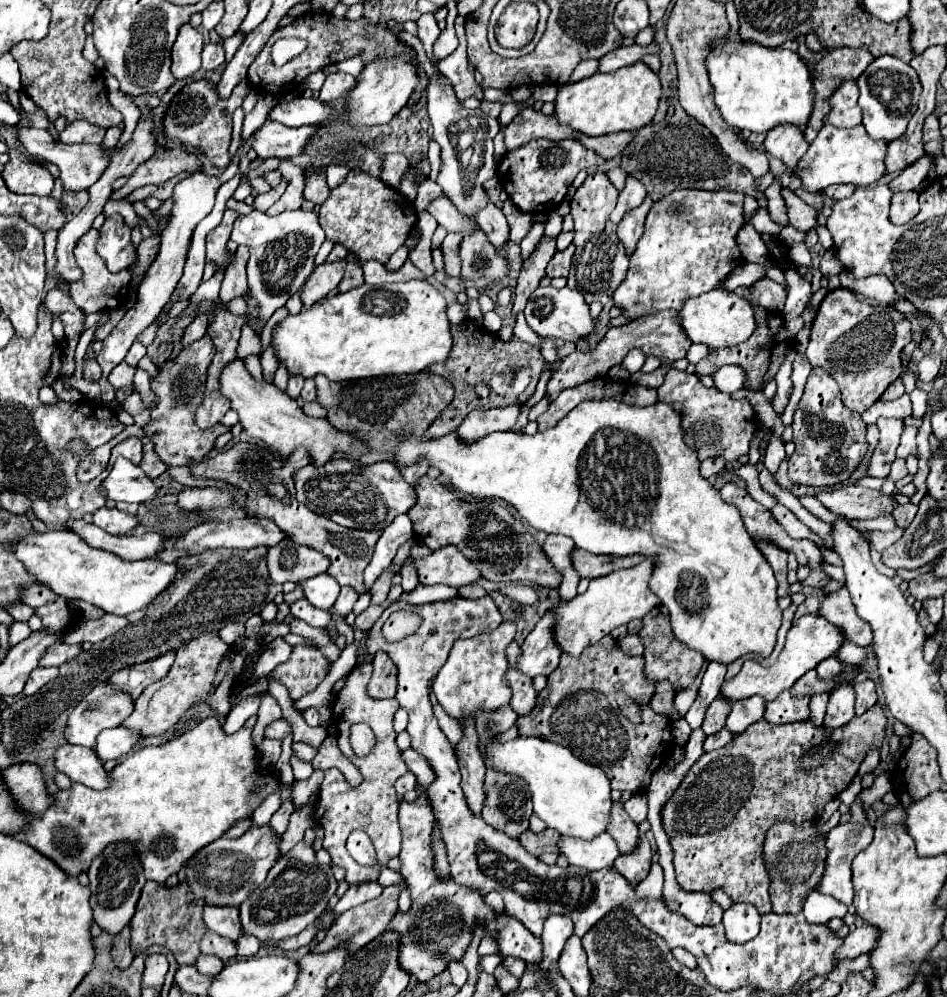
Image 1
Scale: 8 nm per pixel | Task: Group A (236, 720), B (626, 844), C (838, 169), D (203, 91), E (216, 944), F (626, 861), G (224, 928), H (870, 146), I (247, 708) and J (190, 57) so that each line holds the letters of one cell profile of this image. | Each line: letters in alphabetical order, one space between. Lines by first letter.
A I
B
C H
D
E
F
G
J

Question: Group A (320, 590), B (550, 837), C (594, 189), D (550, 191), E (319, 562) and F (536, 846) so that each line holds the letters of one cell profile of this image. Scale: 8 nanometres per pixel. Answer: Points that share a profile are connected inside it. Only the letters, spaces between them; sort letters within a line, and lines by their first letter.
A
B F
C
D
E

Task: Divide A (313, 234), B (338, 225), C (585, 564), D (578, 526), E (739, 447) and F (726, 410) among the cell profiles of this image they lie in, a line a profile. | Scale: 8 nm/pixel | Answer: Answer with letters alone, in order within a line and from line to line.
A
B
C
D
E F

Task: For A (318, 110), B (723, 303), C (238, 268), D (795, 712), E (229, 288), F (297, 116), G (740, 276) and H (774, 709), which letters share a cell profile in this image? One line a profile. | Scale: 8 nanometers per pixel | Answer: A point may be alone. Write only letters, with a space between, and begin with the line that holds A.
A F
B
C E
D H
G

